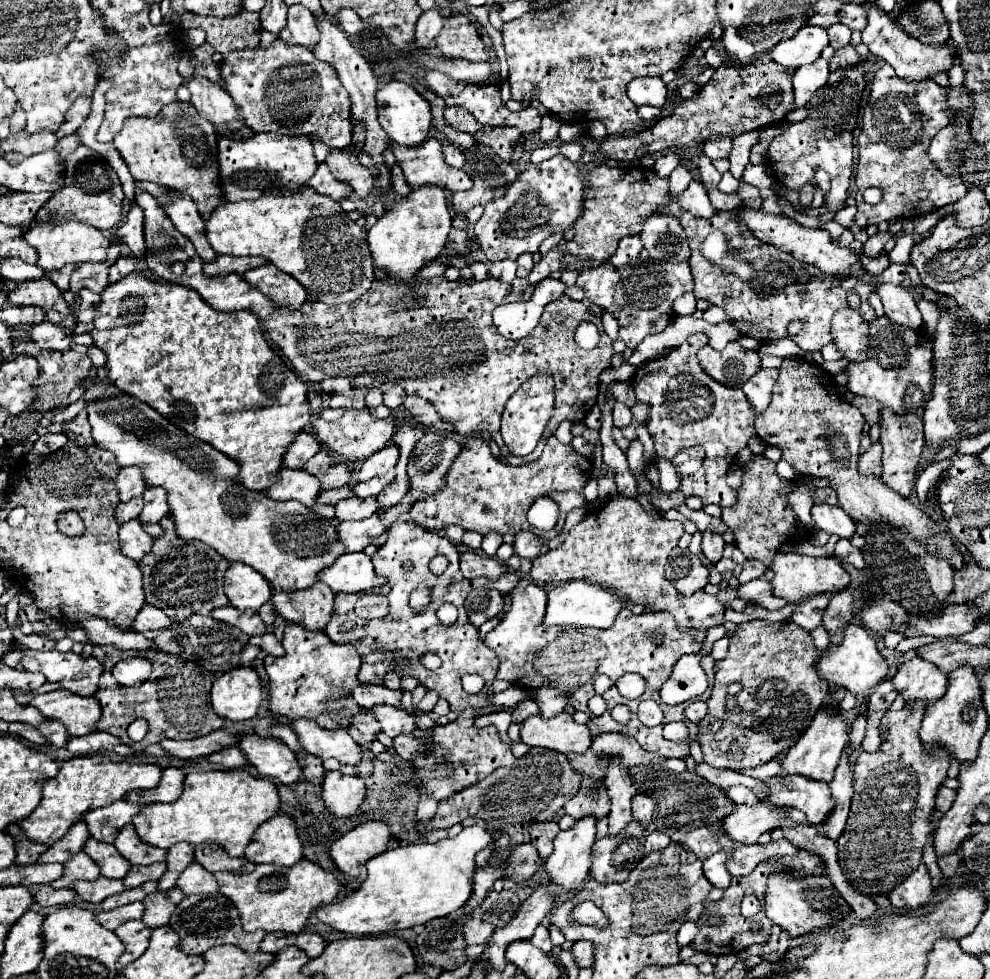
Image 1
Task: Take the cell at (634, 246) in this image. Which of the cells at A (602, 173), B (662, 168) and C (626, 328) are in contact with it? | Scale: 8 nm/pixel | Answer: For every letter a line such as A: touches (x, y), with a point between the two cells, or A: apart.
A: touches (618, 244)
B: apart
C: touches (620, 266)

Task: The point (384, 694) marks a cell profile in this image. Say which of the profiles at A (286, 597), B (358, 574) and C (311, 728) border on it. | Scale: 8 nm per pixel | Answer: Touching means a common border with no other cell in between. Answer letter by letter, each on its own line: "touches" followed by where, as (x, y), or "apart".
A: apart
B: apart
C: apart

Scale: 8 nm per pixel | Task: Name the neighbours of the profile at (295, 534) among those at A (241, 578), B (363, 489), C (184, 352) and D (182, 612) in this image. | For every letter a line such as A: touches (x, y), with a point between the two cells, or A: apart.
A: touches (256, 570)
B: apart
C: touches (187, 433)
D: touches (206, 544)

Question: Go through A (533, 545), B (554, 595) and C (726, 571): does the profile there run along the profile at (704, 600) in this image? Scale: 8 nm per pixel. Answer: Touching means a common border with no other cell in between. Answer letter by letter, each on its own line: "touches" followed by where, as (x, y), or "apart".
A: touches (541, 554)
B: touches (599, 585)
C: apart

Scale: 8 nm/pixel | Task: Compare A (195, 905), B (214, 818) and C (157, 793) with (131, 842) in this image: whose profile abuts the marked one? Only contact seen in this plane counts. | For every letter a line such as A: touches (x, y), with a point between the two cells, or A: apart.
A: apart
B: touches (146, 841)
C: apart

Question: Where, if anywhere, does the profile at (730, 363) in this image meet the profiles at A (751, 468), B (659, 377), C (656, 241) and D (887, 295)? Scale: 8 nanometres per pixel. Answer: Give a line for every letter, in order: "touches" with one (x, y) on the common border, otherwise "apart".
A: apart
B: touches (709, 374)
C: apart
D: apart

